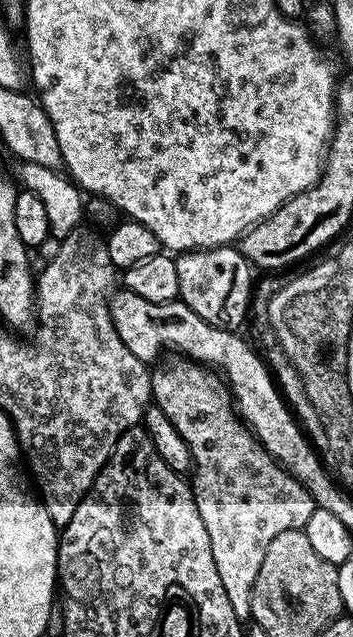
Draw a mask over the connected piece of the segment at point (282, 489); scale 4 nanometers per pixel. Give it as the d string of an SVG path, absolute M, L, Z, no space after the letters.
M189 359L174 360L178 361L159 364L159 369L151 372L150 396L153 404L158 405L164 415L168 415L172 427L180 431L180 439L188 443L188 451L192 451L192 488L200 519L204 519L204 531L208 531L208 543L212 543L212 559L220 574L220 583L224 583L228 603L232 603L239 619L246 619L250 617L252 591L256 575L260 575L260 563L264 563L268 543L272 543L280 531L305 530L316 506L308 490L275 461L274 456L266 451L240 420L225 380L217 372Z

